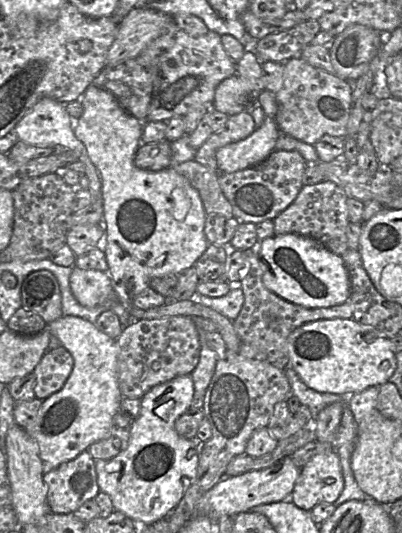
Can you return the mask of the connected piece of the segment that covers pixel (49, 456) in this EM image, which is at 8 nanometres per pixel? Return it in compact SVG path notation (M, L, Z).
M62 315L49 323L47 330L72 355L73 369L64 386L42 401L32 429L28 431L38 445L44 473L76 458L91 444L107 437L123 399L117 376L116 339L78 316Z

